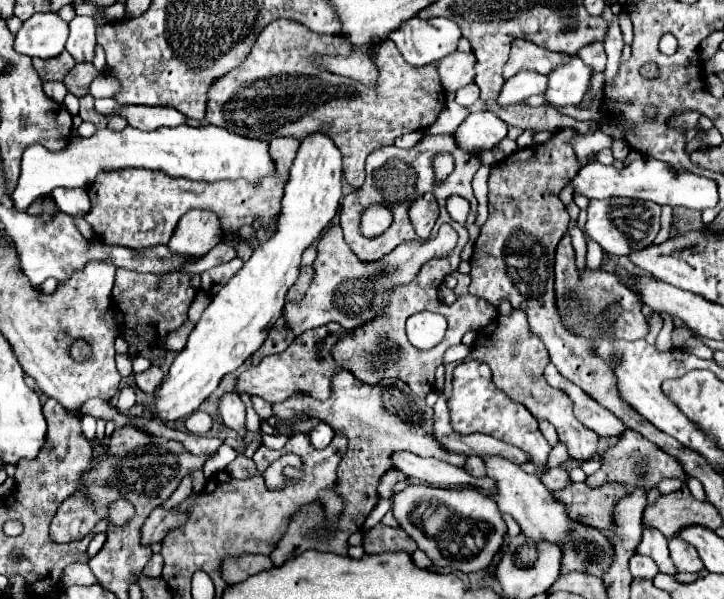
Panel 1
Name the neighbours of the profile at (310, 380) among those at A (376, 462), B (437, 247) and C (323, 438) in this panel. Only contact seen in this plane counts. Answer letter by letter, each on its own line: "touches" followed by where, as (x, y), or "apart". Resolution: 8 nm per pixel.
A: touches (313, 397)
B: touches (325, 324)
C: apart

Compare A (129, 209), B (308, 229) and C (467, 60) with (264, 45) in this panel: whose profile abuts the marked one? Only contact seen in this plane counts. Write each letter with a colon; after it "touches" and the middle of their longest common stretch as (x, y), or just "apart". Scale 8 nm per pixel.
A: touches (284, 136)
B: touches (333, 142)
C: touches (439, 77)

